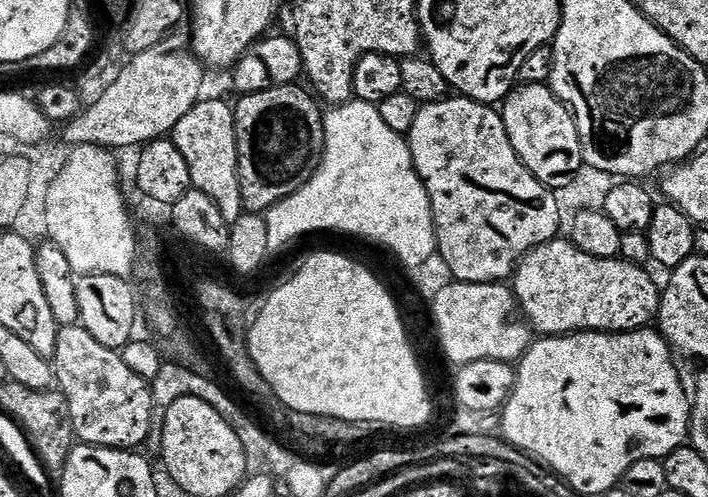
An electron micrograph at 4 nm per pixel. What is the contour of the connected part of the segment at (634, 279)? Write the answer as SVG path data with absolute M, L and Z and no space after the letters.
M557 238L539 244L520 261L514 273L514 291L529 325L544 336L567 336L573 332L635 332L649 327L660 315L662 288L652 281L646 269L639 264L629 264L623 258L607 260L592 256L571 239Z

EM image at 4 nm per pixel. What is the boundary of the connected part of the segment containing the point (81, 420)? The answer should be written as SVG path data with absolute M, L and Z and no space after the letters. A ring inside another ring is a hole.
M76 326L57 335L54 362L59 375L61 372L71 383L64 393L73 431L81 443L136 450L149 438L154 424L153 387L128 366L117 349L99 341L91 331Z

